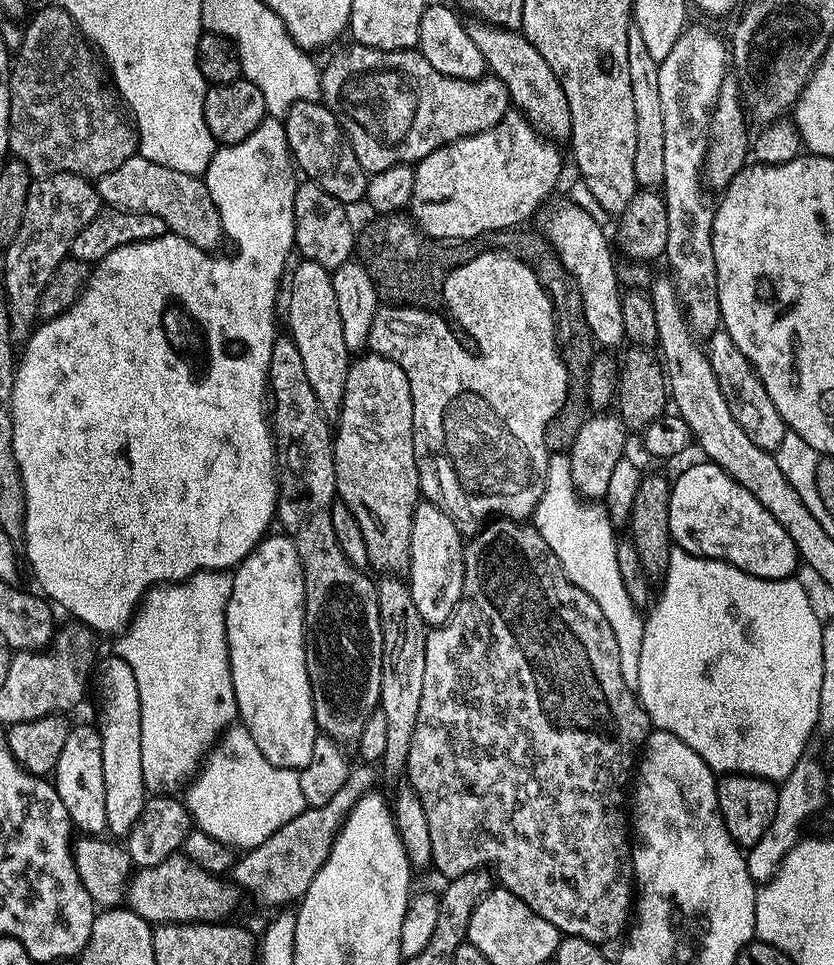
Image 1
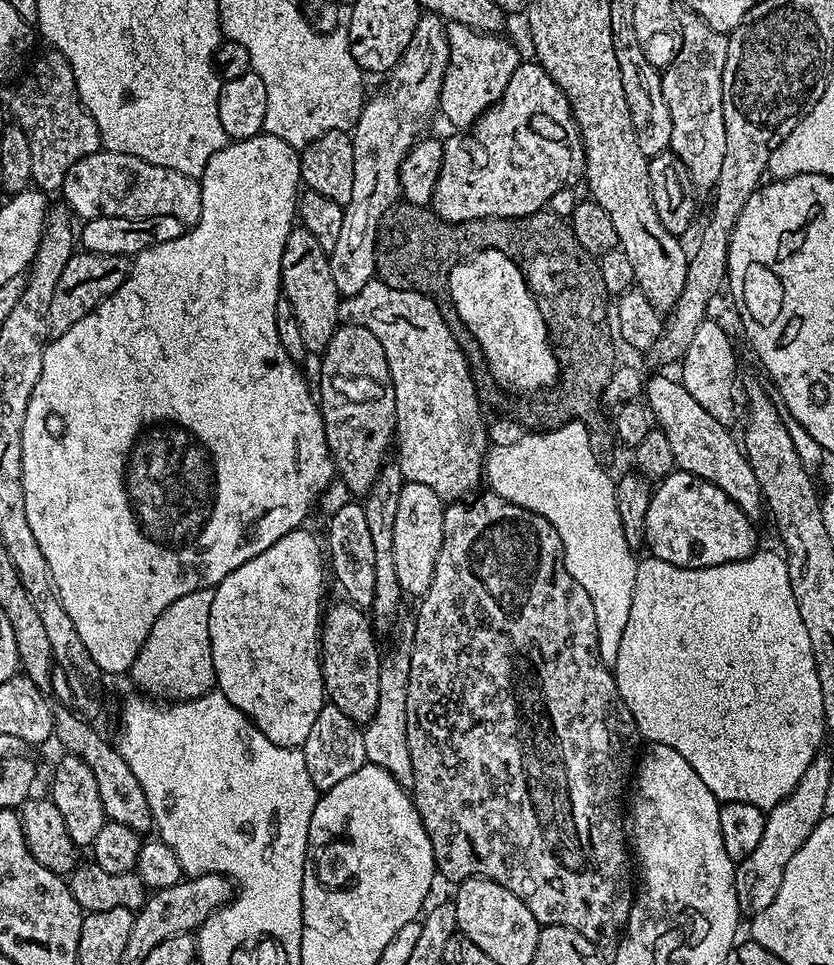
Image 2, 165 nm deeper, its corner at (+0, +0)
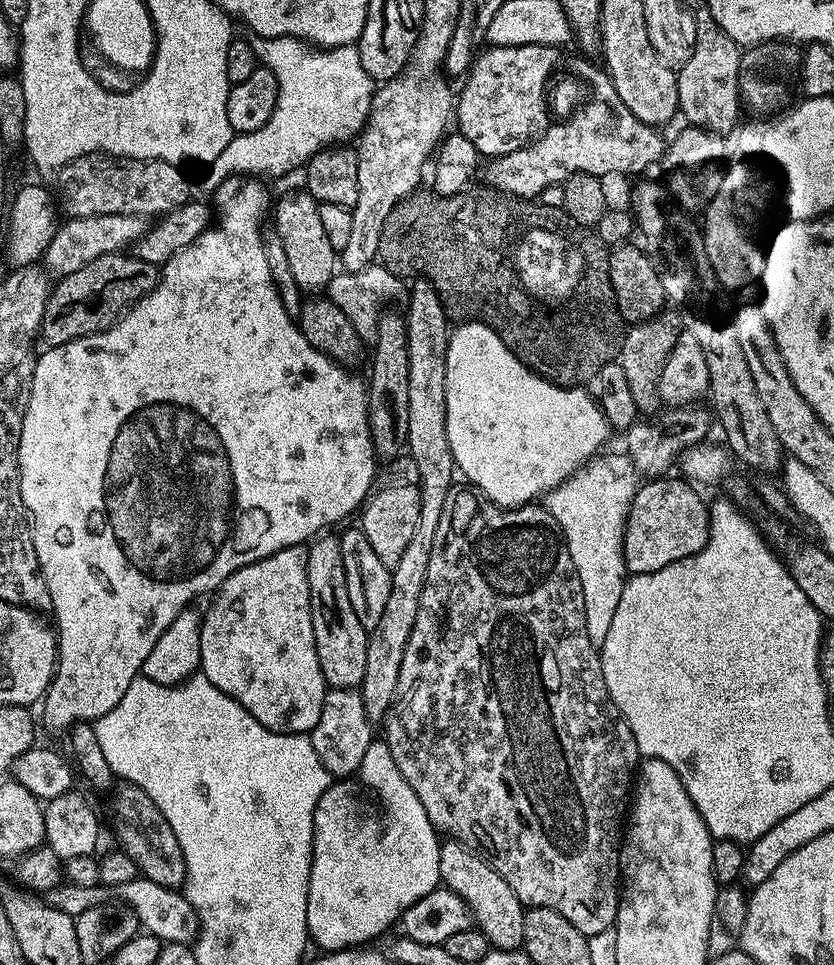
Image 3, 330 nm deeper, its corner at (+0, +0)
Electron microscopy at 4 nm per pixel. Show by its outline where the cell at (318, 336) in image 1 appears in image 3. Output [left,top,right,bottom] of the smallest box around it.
[274,190,338,294]

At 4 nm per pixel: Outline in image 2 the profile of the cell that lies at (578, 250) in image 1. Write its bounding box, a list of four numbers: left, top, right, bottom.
[643,376,765,518]

